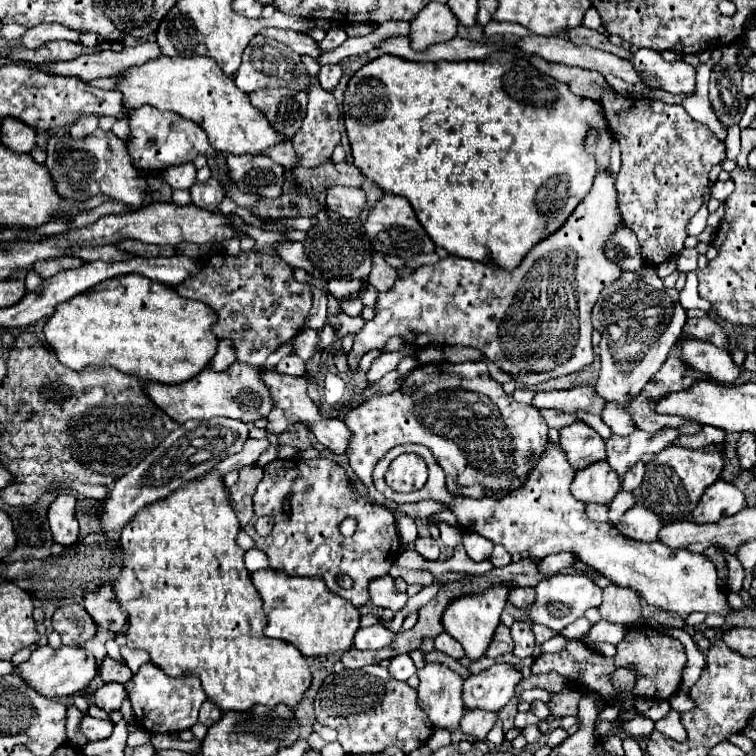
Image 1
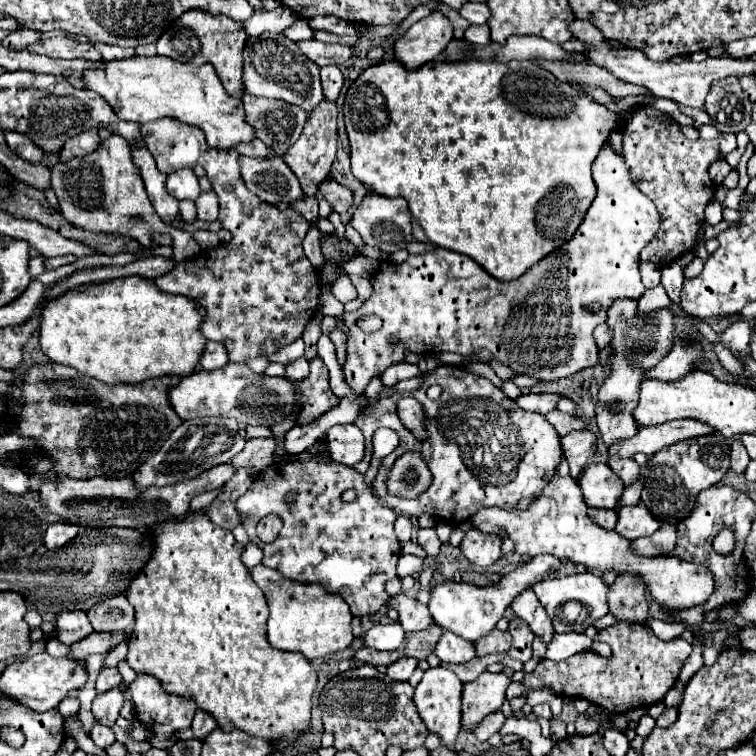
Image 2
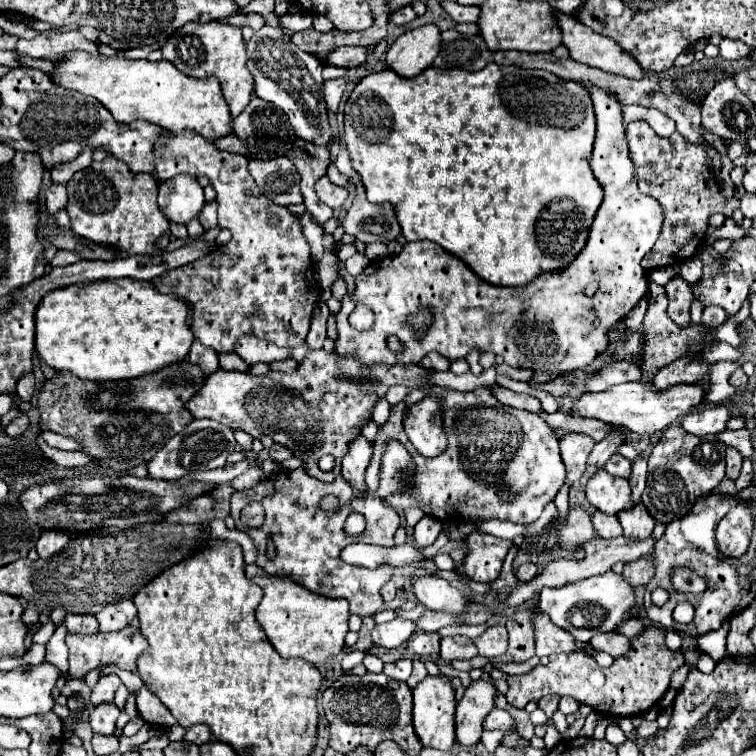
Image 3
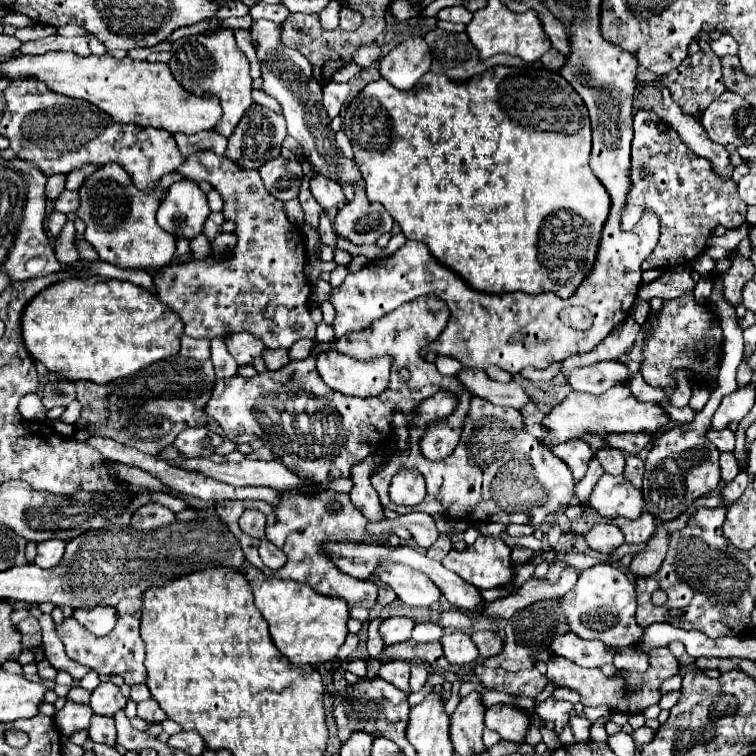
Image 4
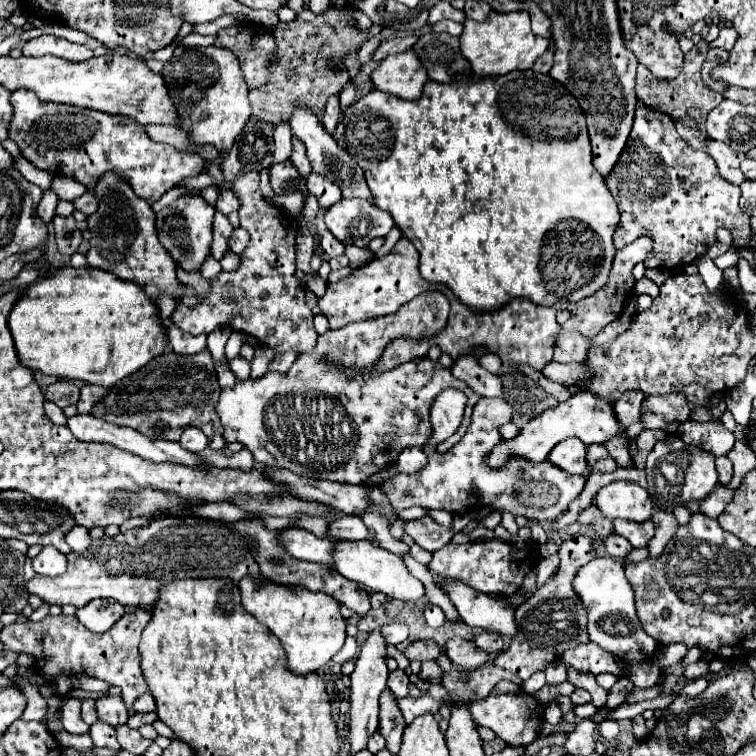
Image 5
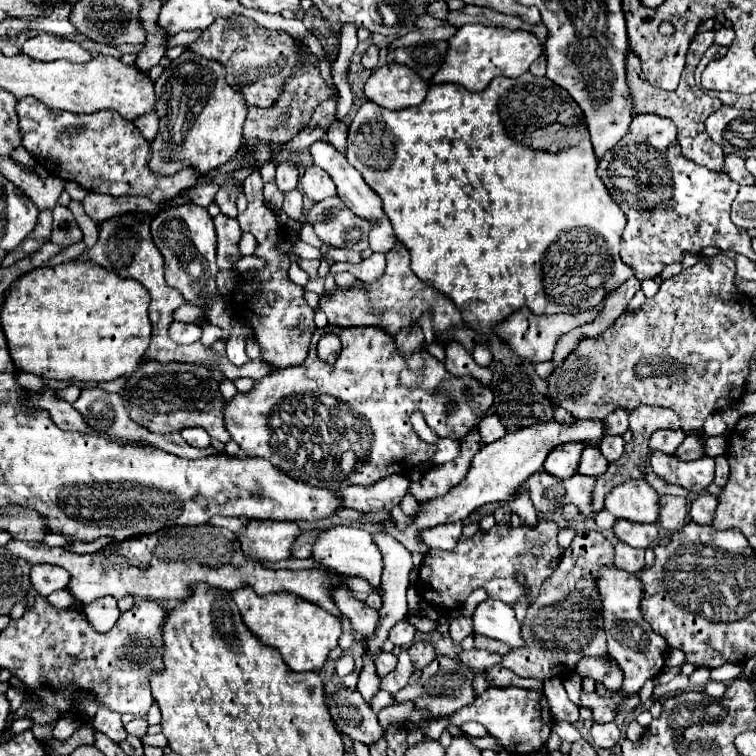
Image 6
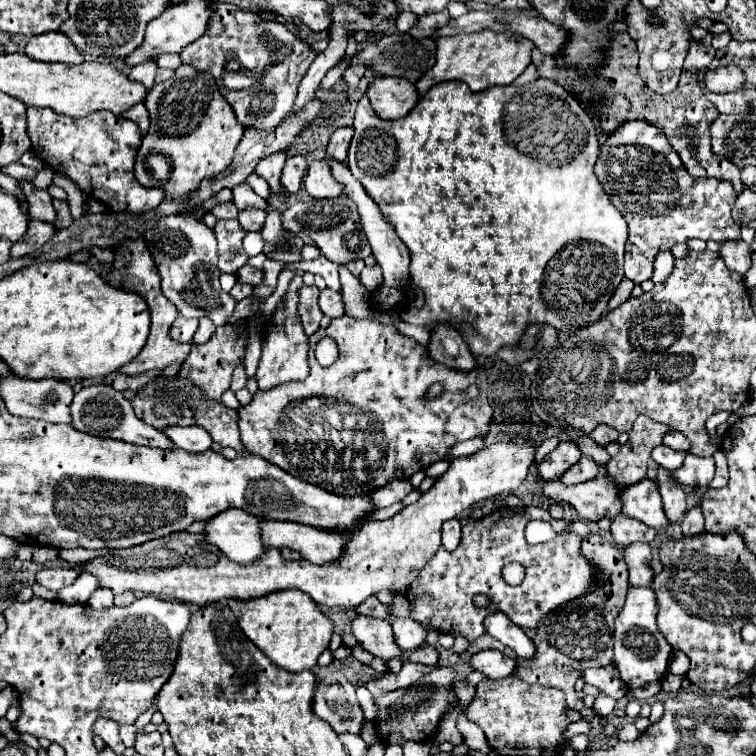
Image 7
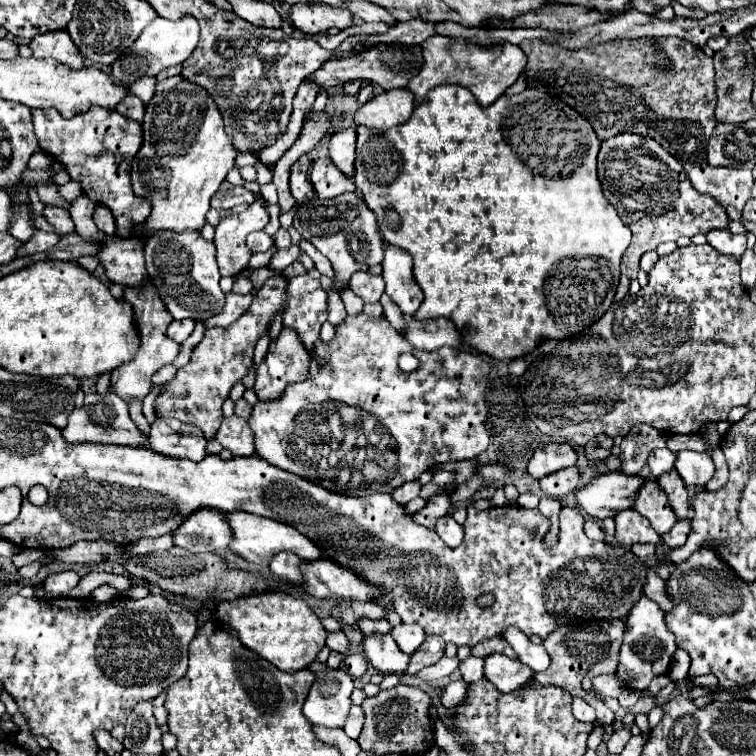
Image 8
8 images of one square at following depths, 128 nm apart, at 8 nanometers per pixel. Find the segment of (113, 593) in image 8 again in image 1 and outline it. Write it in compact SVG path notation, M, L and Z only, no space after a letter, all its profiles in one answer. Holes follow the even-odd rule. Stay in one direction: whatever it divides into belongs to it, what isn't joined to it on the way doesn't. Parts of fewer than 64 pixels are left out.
M82 604L58 608L52 616L52 628L60 634L62 644L66 646L82 646L96 632L96 624Z

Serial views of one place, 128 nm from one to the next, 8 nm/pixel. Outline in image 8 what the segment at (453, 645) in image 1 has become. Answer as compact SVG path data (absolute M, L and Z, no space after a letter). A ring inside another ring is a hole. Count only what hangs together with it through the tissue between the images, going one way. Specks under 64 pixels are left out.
M492 654L484 662L484 676L500 688L500 692L514 692L534 682L534 672L520 660L512 660L504 654Z

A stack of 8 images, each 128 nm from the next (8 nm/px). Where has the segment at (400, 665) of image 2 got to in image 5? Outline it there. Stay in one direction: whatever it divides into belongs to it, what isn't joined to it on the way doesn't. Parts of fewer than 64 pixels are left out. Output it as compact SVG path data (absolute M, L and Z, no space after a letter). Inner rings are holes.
M404 670L390 672L390 676L388 676L390 692L394 692L400 698L404 698L404 696L408 696L408 684L410 684L410 680L408 680L408 674Z

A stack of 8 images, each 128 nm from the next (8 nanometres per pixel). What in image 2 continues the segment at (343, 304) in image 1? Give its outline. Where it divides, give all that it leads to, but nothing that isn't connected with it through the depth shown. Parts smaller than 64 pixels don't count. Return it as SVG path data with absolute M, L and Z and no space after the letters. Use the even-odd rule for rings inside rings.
M342 276L338 278L334 284L332 284L332 294L336 296L336 300L340 300L342 304L348 304L350 300L354 300L358 294L356 294L356 288L352 286L350 278L348 276Z

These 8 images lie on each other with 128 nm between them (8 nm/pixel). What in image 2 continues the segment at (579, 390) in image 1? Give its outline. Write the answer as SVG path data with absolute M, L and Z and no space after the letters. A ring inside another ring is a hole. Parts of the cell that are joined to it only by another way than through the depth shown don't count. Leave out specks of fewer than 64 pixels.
M522 394L516 398L516 404L528 412L536 412L544 416L550 410L554 410L558 398L560 398L558 394Z

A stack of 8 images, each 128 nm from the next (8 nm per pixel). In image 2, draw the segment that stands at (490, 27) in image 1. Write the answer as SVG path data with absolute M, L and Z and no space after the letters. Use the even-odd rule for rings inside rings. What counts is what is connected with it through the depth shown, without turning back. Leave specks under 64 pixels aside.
M482 24L482 26L470 26L466 32L464 32L464 40L472 42L472 44L488 44L490 42L490 28L488 24Z

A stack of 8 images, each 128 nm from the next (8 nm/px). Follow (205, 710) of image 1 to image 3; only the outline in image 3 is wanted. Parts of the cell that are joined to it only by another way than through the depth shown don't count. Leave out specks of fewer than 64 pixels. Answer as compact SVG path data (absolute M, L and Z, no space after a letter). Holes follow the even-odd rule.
M196 724L196 726L188 728L186 734L184 734L184 740L186 740L186 742L192 742L192 744L196 744L196 746L206 744L210 738L212 738L212 734L210 734L210 730L208 730L204 724Z

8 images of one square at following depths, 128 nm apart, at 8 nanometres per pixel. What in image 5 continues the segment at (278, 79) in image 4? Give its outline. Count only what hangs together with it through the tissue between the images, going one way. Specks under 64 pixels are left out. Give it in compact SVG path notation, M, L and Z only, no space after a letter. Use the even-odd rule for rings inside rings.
M296 108L296 116L292 116L292 120L290 120L290 128L292 128L294 136L298 136L306 144L312 170L320 172L322 176L326 176L328 180L338 184L342 190L342 198L372 200L372 192L364 180L362 168L356 164L356 160L352 160L352 156L348 156L348 152L344 148L340 148L336 144L336 140L328 132L324 132L324 126L320 124L320 120L316 116L312 116L312 112L308 112L308 108Z

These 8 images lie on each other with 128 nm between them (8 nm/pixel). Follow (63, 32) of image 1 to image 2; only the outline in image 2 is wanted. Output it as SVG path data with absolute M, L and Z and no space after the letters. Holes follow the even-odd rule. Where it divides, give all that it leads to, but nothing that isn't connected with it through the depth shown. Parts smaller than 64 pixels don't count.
M16 30L16 32L10 32L4 40L2 40L2 46L4 48L12 48L12 50L22 50L26 48L28 44L40 40L40 32L36 30Z

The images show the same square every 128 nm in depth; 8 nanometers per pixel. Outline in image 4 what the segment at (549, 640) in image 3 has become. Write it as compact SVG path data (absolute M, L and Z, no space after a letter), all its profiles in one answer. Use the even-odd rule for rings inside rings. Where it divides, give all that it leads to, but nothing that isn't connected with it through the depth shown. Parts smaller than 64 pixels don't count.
M574 632L556 636L550 644L550 650L582 668L600 668L604 664L612 664L616 654L616 650L608 648L600 640L584 640Z

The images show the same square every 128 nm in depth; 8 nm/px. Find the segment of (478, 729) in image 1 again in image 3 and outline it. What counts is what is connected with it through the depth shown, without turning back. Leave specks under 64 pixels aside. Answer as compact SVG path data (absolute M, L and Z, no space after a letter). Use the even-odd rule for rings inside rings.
M492 708L488 718L484 720L484 730L502 730L502 732L514 732L516 724L514 718L500 708Z

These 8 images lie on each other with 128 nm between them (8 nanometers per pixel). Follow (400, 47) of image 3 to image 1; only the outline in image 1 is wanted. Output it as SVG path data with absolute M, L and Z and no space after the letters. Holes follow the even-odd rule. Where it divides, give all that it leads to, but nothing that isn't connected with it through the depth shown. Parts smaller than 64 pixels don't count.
M428 4L412 20L412 30L410 30L410 46L416 52L424 52L424 48L432 44L440 44L446 40L452 40L456 36L458 20L448 8L448 4Z

